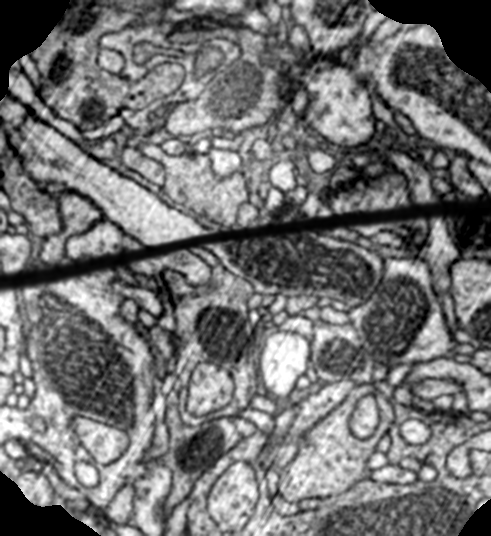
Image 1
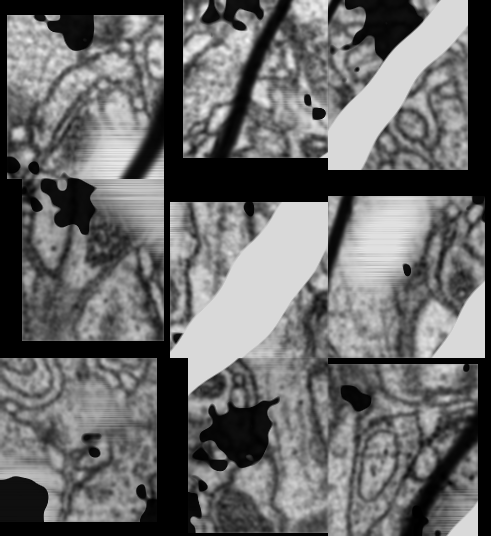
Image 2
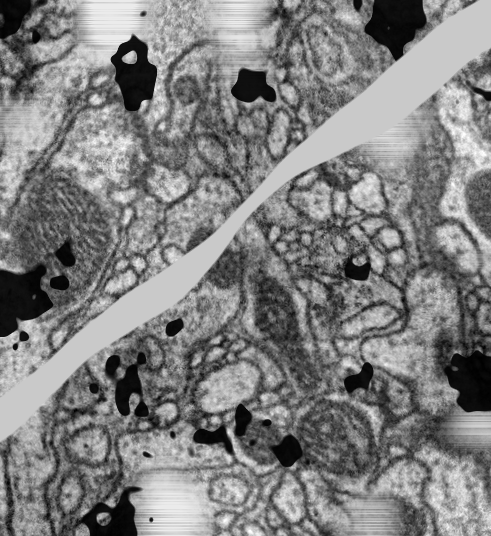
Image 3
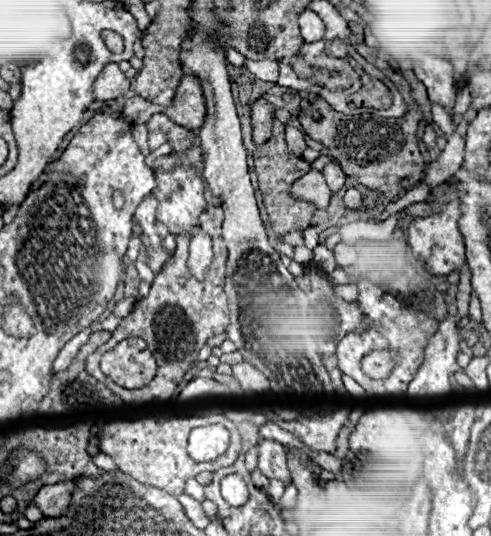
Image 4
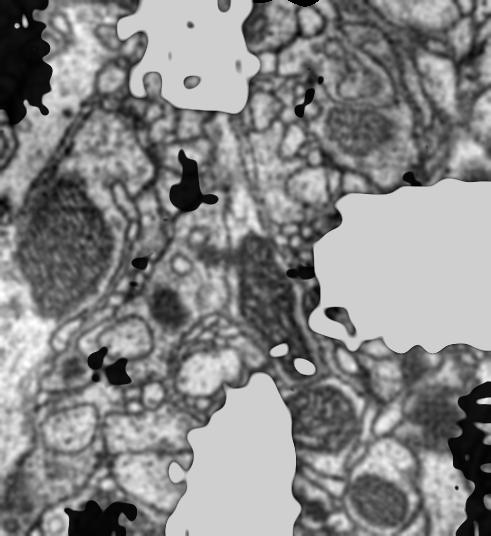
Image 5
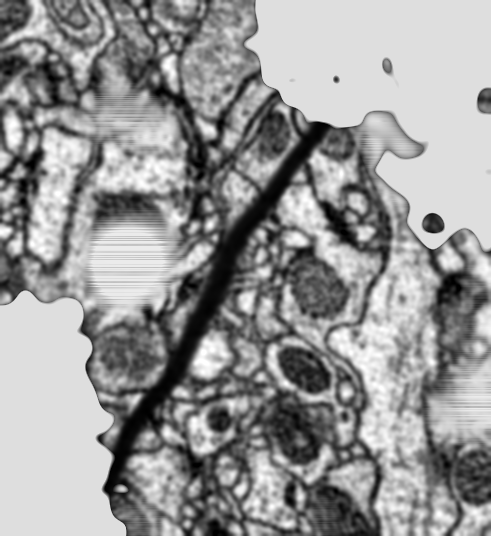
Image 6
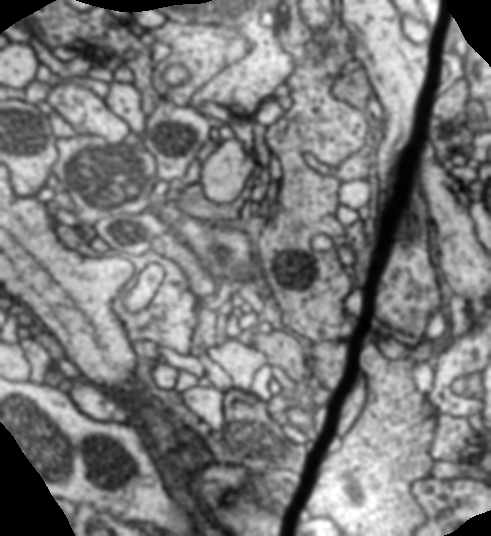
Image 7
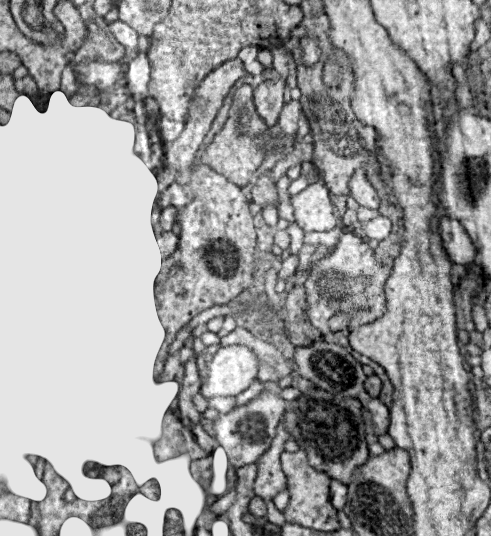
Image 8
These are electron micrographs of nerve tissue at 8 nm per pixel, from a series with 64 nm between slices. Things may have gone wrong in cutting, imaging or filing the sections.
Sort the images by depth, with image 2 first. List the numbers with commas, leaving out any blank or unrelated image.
2, 6, 8, 7, 3, 5, 4, 1

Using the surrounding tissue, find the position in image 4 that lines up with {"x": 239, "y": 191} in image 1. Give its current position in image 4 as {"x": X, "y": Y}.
{"x": 306, "y": 212}

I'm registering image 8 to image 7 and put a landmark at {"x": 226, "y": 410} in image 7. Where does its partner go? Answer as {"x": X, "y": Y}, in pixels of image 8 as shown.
{"x": 347, "y": 170}

